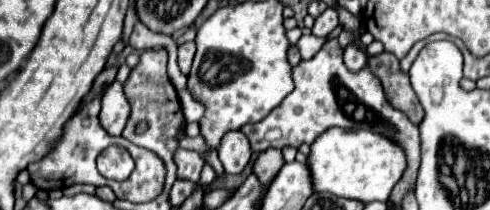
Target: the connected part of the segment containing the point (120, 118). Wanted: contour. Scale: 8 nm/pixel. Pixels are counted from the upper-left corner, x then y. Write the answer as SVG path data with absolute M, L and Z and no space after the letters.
M113 81L103 93L99 121L109 135L121 135L127 117L129 117L129 105L123 93L123 85L119 81Z

